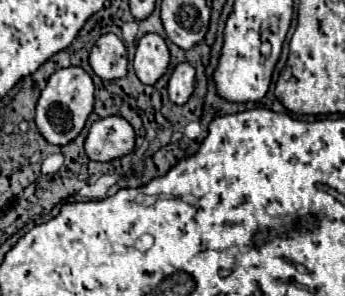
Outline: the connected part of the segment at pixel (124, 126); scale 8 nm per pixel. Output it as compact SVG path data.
M123 116L99 118L91 124L85 138L85 154L95 162L107 162L125 156L135 146L131 124Z

